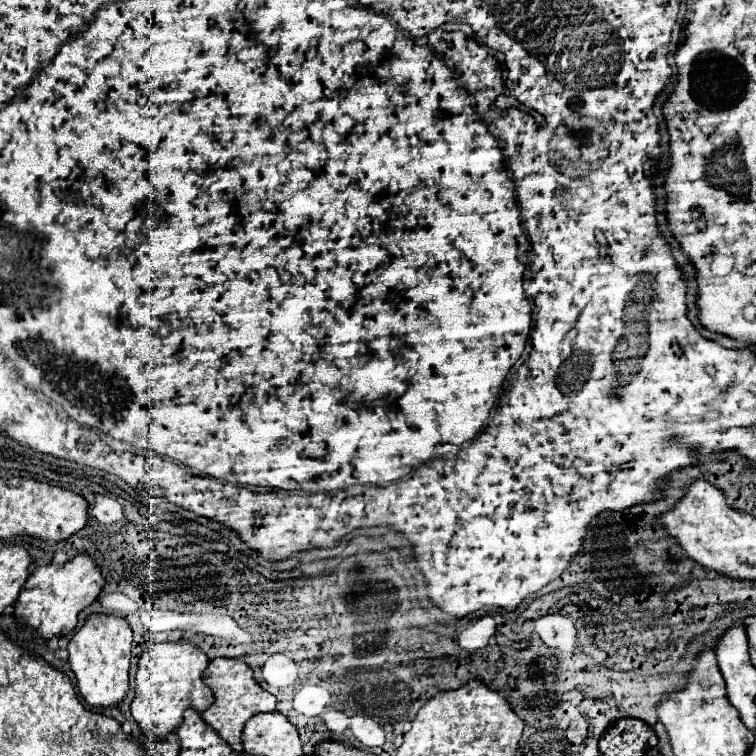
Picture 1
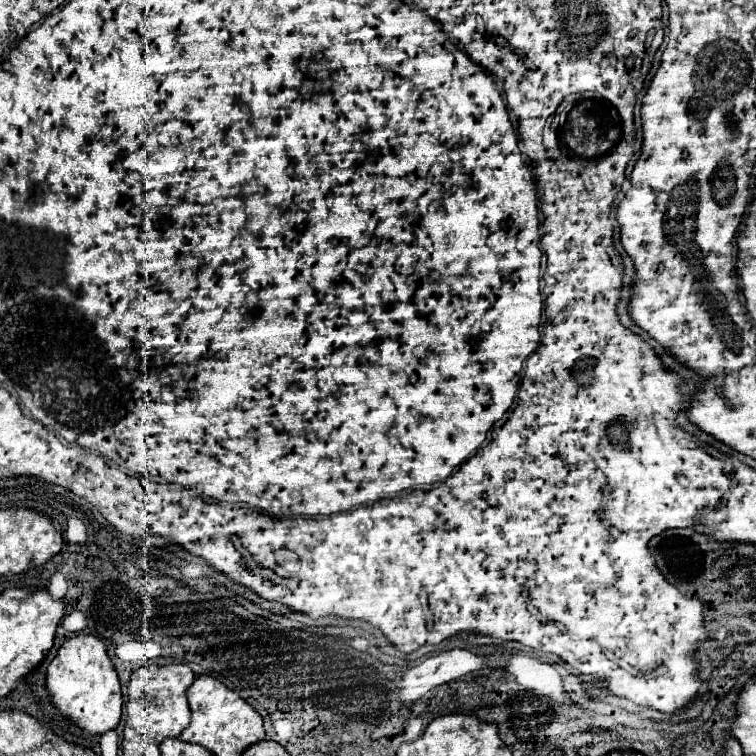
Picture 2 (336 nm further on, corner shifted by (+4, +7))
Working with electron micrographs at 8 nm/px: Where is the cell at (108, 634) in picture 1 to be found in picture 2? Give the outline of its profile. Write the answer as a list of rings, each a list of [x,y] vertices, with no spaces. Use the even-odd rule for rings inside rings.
[[[75,634],[63,642],[47,668],[47,690],[59,712],[91,734],[105,734],[121,720],[121,682],[107,656],[105,642],[93,634]]]

